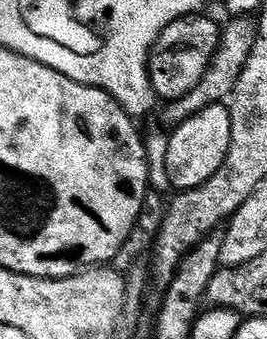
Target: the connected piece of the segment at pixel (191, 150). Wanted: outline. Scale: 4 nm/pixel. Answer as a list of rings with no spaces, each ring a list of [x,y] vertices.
[[[218,103],[201,109],[189,121],[170,132],[171,140],[167,143],[167,175],[175,186],[176,192],[191,191],[200,187],[209,177],[213,177],[227,161],[231,144],[231,109]]]

